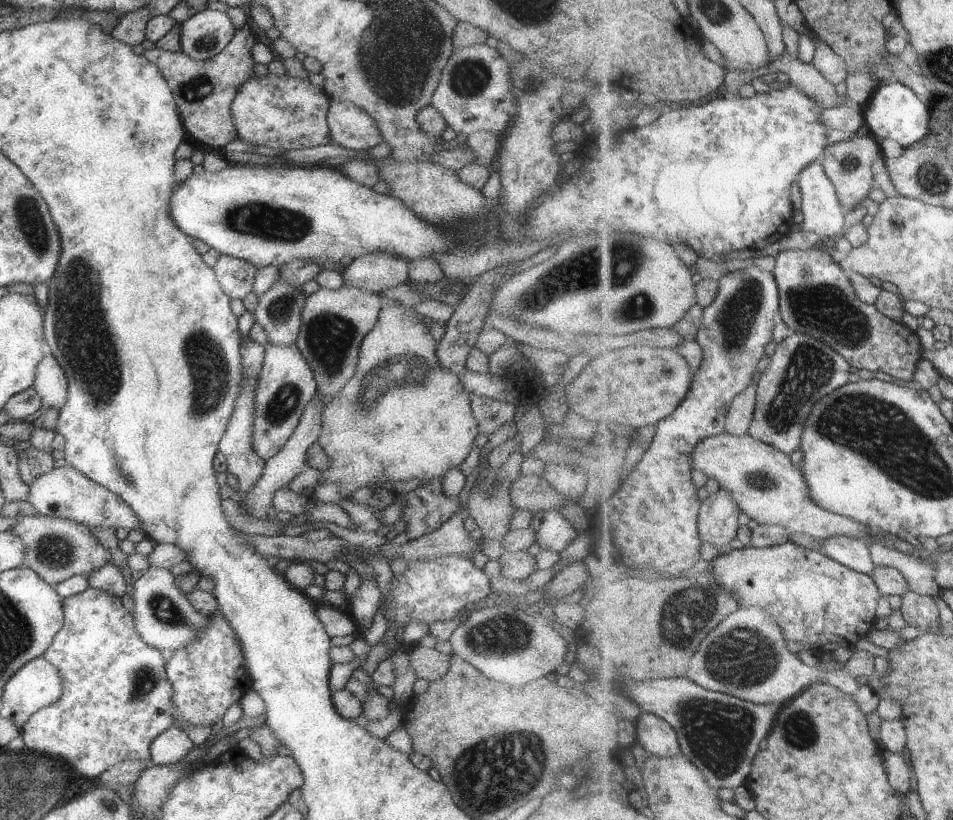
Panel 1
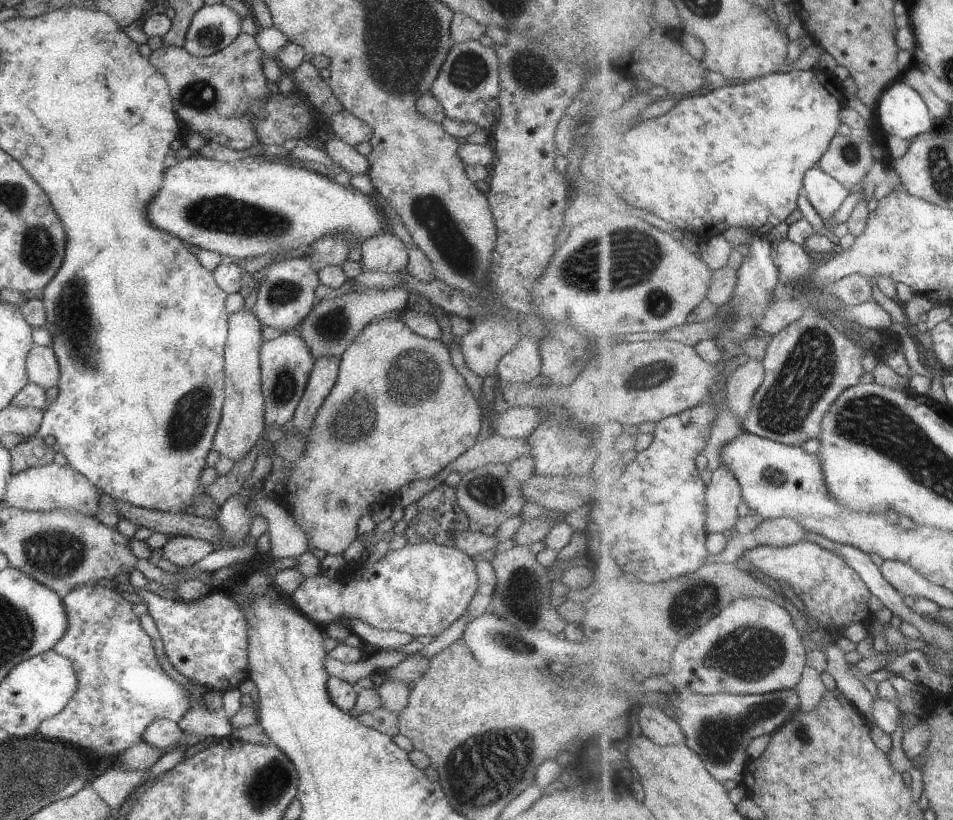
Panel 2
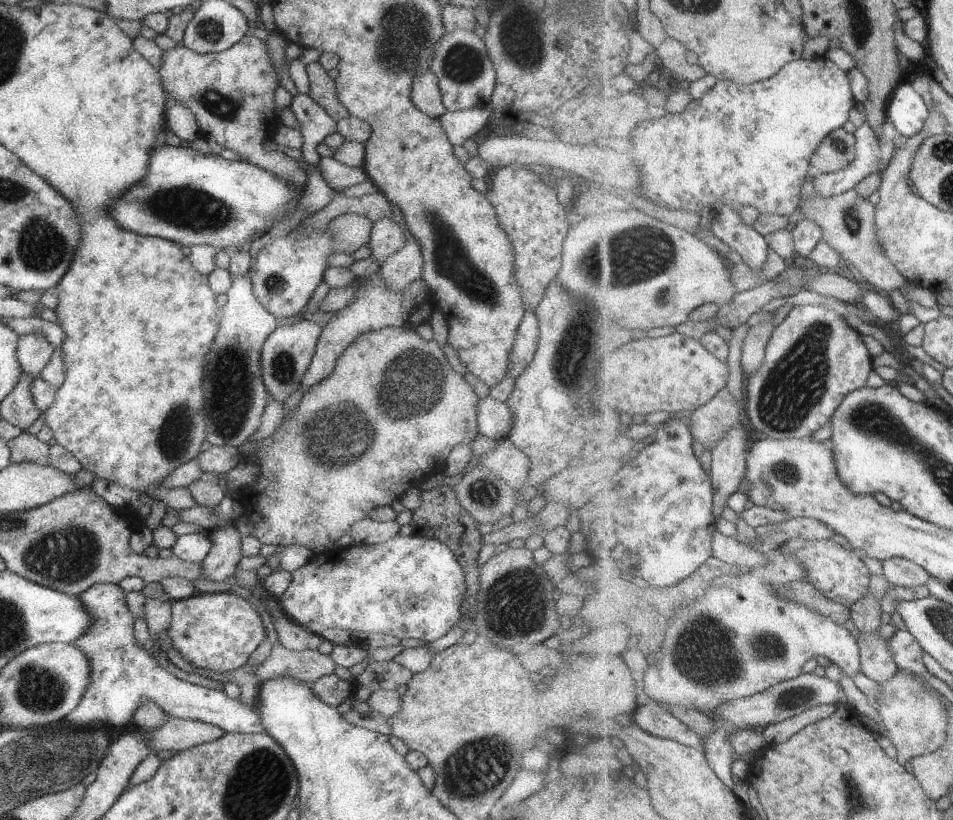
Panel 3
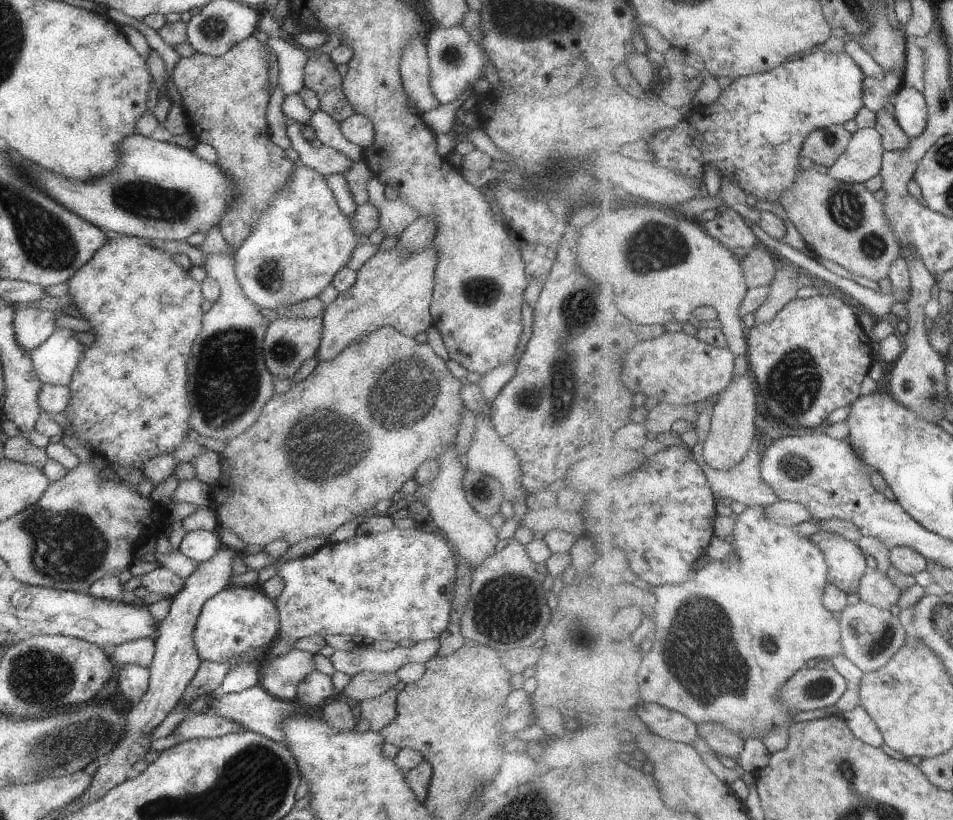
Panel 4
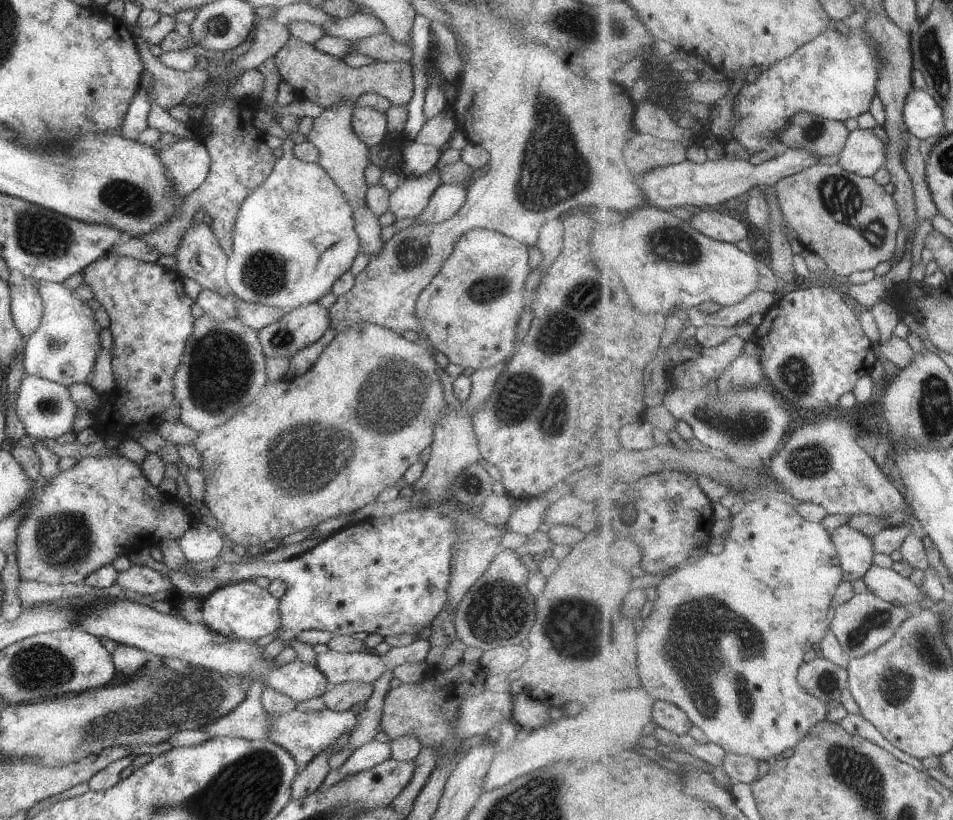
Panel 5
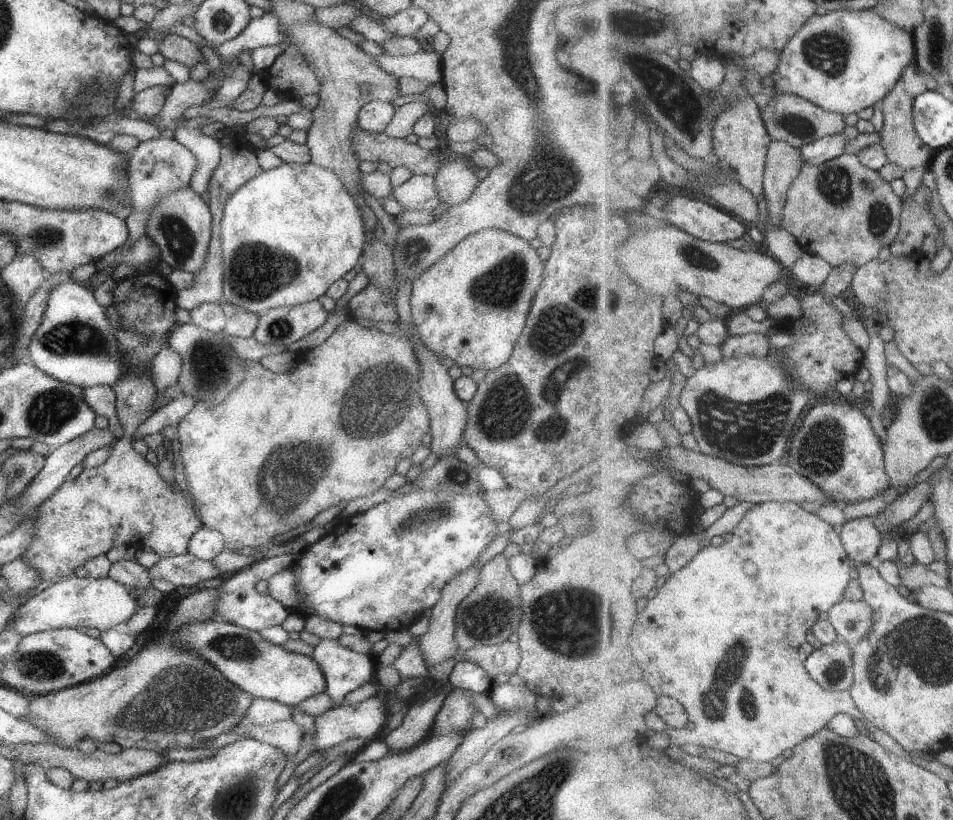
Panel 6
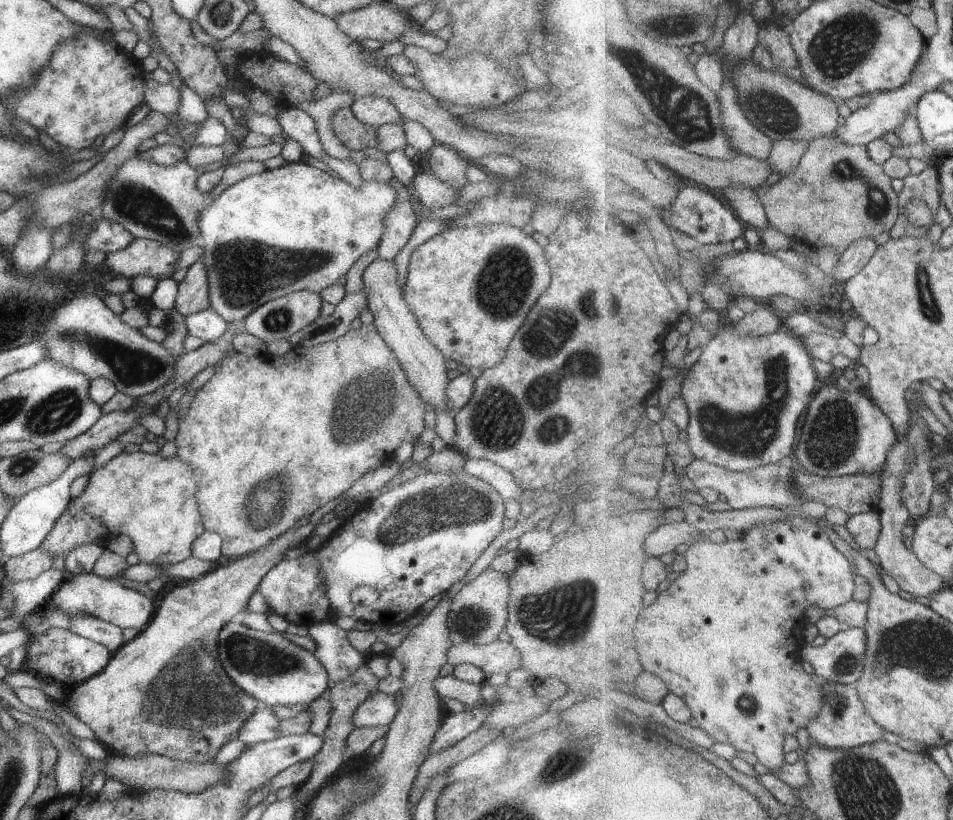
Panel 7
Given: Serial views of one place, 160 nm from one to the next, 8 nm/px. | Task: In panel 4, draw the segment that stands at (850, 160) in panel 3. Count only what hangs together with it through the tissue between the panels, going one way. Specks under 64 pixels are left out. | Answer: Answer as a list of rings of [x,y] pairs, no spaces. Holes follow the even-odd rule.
[[[843,125],[819,129],[806,140],[802,156],[829,169],[846,154],[853,138],[854,136],[847,132]]]

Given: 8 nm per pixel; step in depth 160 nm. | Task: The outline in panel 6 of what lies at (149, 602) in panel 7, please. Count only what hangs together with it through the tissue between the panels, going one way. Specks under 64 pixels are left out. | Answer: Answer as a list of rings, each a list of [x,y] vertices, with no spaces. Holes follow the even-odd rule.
[[[73,574],[65,580],[49,584],[37,595],[21,603],[4,626],[20,637],[63,627],[97,628],[102,631],[125,622],[137,607],[135,600],[129,596],[129,588],[108,576],[102,579],[84,579]]]

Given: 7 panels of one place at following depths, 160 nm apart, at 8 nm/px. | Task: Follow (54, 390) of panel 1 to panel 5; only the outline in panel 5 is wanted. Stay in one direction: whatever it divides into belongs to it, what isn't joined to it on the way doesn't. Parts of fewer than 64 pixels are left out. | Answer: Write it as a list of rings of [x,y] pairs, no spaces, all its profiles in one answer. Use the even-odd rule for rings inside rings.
[[[11,271],[6,281],[9,288],[9,314],[24,340],[39,327],[43,304],[37,292],[37,280]]]

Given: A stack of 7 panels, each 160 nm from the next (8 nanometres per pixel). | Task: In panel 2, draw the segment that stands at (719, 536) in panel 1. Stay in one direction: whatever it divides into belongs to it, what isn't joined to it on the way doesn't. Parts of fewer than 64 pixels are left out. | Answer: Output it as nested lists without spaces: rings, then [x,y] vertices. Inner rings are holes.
[[[719,465],[707,487],[707,534],[723,534],[731,530],[737,524],[737,508],[742,499],[734,471]]]

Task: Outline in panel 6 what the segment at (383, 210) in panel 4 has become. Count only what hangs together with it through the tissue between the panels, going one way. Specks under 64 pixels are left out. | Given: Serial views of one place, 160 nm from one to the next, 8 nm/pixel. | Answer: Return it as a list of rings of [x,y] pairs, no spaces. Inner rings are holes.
[[[411,175],[406,181],[394,186],[390,196],[402,206],[403,211],[431,211],[438,206],[434,177]]]

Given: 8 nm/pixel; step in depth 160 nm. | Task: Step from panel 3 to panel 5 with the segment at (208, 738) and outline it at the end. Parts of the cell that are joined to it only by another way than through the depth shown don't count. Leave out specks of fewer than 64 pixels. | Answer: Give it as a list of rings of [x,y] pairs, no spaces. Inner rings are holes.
[[[259,682],[250,684],[246,691],[246,697],[239,706],[235,706],[231,712],[219,720],[203,726],[202,732],[214,737],[231,737],[247,740],[268,740],[271,720],[261,708],[259,696],[264,690]]]

